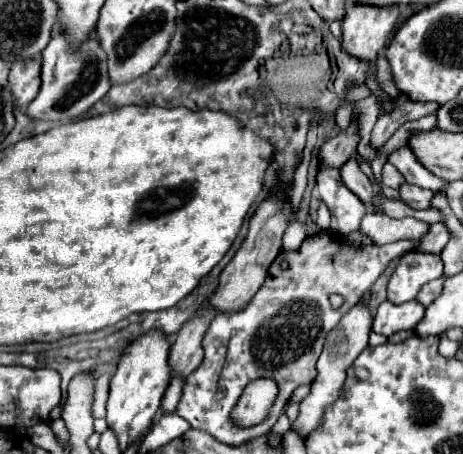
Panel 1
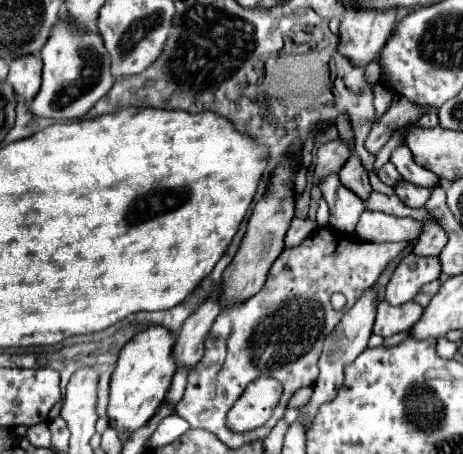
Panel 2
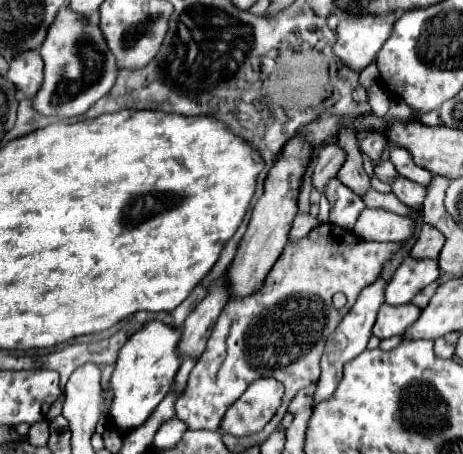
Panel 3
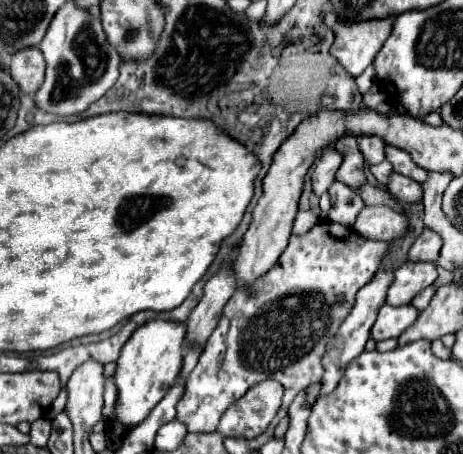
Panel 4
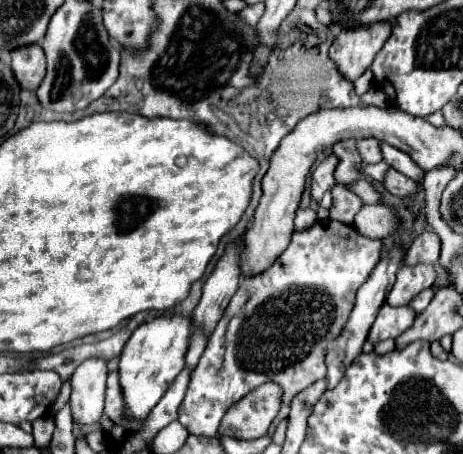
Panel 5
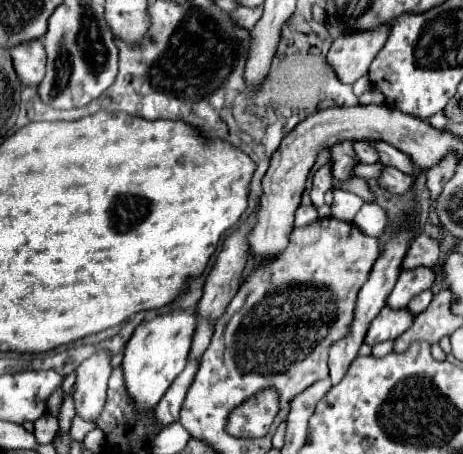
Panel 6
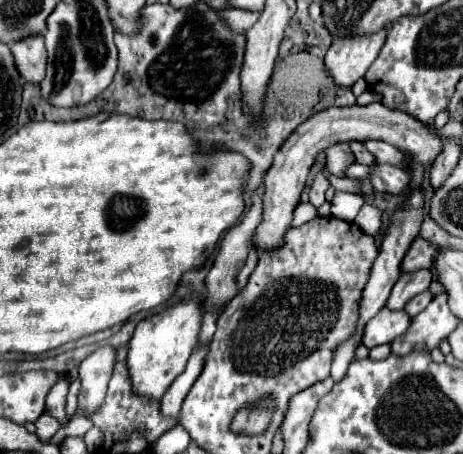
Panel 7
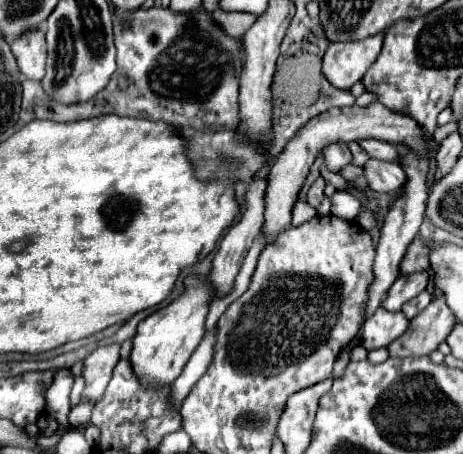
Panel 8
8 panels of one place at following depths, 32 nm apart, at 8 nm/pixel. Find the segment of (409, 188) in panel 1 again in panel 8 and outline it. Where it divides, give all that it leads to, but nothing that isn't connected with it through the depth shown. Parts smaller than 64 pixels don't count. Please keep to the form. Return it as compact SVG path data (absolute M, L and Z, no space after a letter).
M370 158L364 166L364 178L372 190L386 194L400 192L406 182L406 174L396 162L384 162L376 158Z

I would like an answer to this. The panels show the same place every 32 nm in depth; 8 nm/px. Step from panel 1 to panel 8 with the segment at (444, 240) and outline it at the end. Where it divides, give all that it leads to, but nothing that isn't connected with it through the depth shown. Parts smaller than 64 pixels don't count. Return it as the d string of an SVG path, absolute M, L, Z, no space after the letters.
M414 238L414 242L408 246L408 250L400 262L400 274L408 276L412 272L428 270L430 268L428 256L430 256L430 248L420 238Z

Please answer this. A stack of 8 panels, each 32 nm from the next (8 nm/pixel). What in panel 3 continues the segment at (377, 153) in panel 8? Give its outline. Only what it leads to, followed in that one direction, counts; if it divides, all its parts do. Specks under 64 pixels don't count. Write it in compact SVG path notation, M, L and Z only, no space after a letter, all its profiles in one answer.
M392 146L392 150L390 150L390 162L394 164L394 168L396 168L396 172L400 176L410 178L410 180L414 180L414 182L418 182L422 186L428 184L430 178L432 178L432 174L428 170L422 170L420 166L416 166L414 160L412 160L412 156L408 154L408 150L402 150L400 146Z

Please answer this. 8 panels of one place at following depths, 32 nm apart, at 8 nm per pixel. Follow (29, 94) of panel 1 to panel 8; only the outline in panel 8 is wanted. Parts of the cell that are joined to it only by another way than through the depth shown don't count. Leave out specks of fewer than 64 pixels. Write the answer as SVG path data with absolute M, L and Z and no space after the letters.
M44 26L30 28L22 32L12 42L12 52L18 60L20 72L30 80L44 78L44 64L46 64L46 40L44 40Z

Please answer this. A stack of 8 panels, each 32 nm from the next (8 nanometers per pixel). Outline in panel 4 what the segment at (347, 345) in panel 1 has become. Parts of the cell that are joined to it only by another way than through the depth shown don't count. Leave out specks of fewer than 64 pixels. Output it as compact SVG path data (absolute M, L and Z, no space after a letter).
M384 262L380 264L380 268L376 270L376 276L372 276L372 280L370 280L368 284L364 284L364 288L360 288L360 292L356 294L356 304L354 304L352 312L348 314L348 318L344 320L344 324L340 326L338 334L328 340L326 354L324 354L324 370L326 370L326 372L324 372L324 378L322 378L322 396L330 394L330 392L338 386L340 378L344 376L346 364L348 364L352 358L356 358L358 354L364 352L364 344L366 344L368 338L370 338L370 330L372 330L372 326L374 326L376 314L378 314L380 306L386 302L386 292L388 292L388 288L390 288L390 284L392 284L394 270L396 270L394 266L386 266Z

